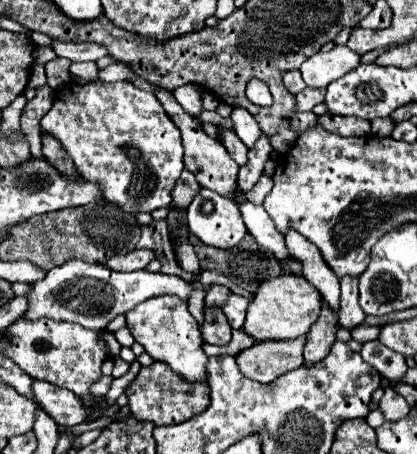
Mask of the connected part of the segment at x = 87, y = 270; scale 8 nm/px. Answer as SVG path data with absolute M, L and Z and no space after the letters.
M69 260L47 272L45 280L33 284L29 292L29 312L23 318L53 318L77 322L91 330L103 330L117 314L127 314L135 304L149 300L157 294L175 294L183 300L189 298L191 284L179 276L169 276L161 272L137 270L137 272L113 272L101 264L87 264L83 260Z

